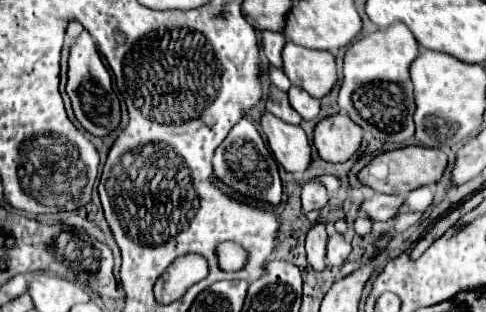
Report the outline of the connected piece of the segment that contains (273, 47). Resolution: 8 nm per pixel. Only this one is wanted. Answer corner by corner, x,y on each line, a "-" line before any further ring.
262,31
262,49
268,57
268,61
274,65
274,67
282,67
282,47
286,43
286,37
284,33
272,33
272,31

